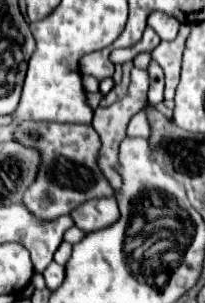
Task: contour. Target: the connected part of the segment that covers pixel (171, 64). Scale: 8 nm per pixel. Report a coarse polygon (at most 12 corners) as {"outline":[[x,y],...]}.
{"outline":[[183,23],[177,39],[161,41],[153,59],[165,71],[165,99],[171,101],[179,83],[181,55],[189,25]]}

